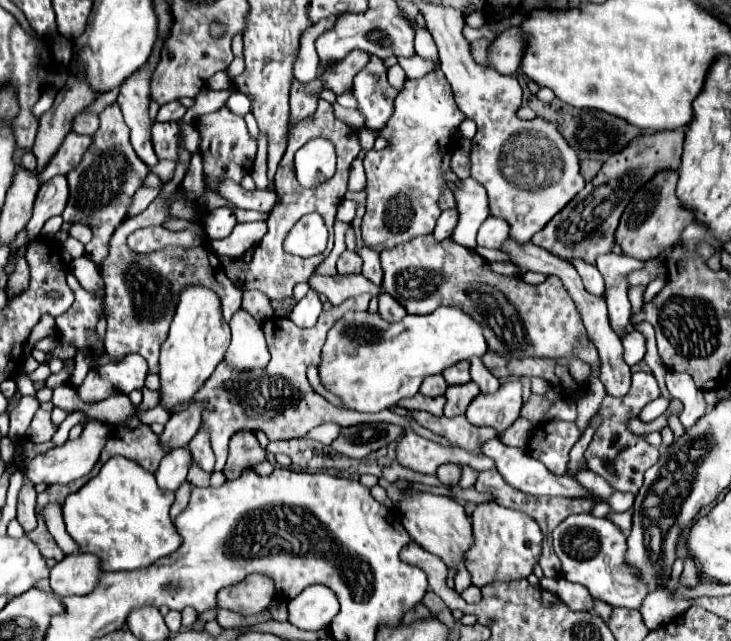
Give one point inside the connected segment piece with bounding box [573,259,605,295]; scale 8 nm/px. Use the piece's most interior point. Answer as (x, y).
(592, 279)

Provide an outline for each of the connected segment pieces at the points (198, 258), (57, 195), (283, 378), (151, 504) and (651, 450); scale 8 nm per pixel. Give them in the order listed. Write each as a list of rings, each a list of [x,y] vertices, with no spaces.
[[[183,189],[175,191],[169,203],[155,199],[143,213],[125,219],[111,237],[107,259],[103,259],[101,275],[105,281],[105,301],[107,301],[107,337],[105,337],[105,353],[111,357],[111,363],[119,363],[129,353],[139,353],[149,363],[149,373],[159,373],[159,347],[167,339],[169,325],[173,319],[173,311],[179,301],[179,291],[185,285],[205,285],[211,287],[223,305],[225,321],[241,307],[241,291],[227,279],[223,265],[217,255],[207,247],[181,249],[179,257],[167,253],[149,253],[139,255],[129,249],[127,237],[139,229],[139,225],[161,225],[169,215],[169,207],[175,199],[185,199]]]
[[[55,177],[47,183],[41,183],[37,199],[35,199],[33,217],[27,223],[27,241],[29,243],[39,237],[41,227],[49,217],[63,213],[63,209],[67,205],[67,197],[69,197],[67,177]]]
[[[359,295],[355,299],[345,301],[339,307],[333,307],[333,311],[323,311],[317,325],[311,329],[301,329],[291,323],[287,317],[275,317],[267,319],[263,323],[263,333],[269,345],[271,361],[267,367],[259,371],[231,371],[227,363],[219,363],[213,375],[203,383],[203,387],[195,393],[197,403],[203,403],[203,419],[201,427],[209,429],[211,435],[211,447],[217,457],[215,471],[221,471],[227,461],[227,445],[233,433],[237,431],[263,431],[269,441],[279,439],[297,439],[307,435],[313,427],[321,423],[339,423],[341,427],[351,427],[355,423],[375,421],[377,417],[357,411],[343,411],[327,403],[321,395],[317,395],[311,385],[307,383],[307,367],[315,365],[319,367],[321,349],[327,337],[327,331],[333,327],[337,319],[341,319],[347,311],[365,311],[369,305],[369,295]]]
[[[113,457],[81,491],[67,497],[63,519],[67,533],[79,543],[81,551],[101,559],[103,571],[131,571],[175,553],[183,543],[169,517],[171,505],[173,493],[163,491],[153,473],[147,473],[125,457]]]
[[[639,371],[639,373],[633,373],[631,389],[623,399],[605,395],[605,399],[601,401],[601,407],[597,411],[601,415],[601,425],[593,433],[593,439],[585,451],[585,461],[587,461],[587,469],[601,475],[615,491],[637,495],[639,487],[643,485],[643,473],[659,461],[657,447],[649,445],[643,435],[635,435],[635,433],[627,431],[627,421],[631,417],[639,417],[641,409],[657,397],[661,397],[661,389],[659,389],[655,377],[651,373]]]

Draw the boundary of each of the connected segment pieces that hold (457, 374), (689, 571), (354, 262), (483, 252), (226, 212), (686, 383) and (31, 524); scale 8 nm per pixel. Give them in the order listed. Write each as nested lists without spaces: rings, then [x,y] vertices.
[[[469,361],[451,365],[447,371],[443,371],[443,377],[445,377],[447,385],[465,385],[465,383],[469,383],[469,381],[471,381],[471,375],[469,375]]]
[[[691,555],[685,559],[685,569],[683,569],[683,575],[681,575],[681,583],[683,585],[689,585],[689,587],[695,587],[697,585],[697,579],[699,579],[699,573],[697,573],[697,567],[695,567],[695,561],[691,559]]]
[[[343,251],[343,255],[337,261],[337,269],[341,275],[349,275],[349,273],[359,273],[361,271],[361,257],[355,255],[353,251]]]
[[[477,246],[475,251],[481,255],[487,262],[492,263],[495,261],[511,261],[506,253],[500,250],[487,249],[485,247]]]
[[[227,207],[213,209],[203,219],[205,233],[207,233],[209,239],[223,239],[223,237],[231,235],[235,223],[237,223],[235,213]]]
[[[667,372],[665,377],[665,385],[672,397],[681,400],[684,409],[679,419],[685,429],[690,428],[694,423],[705,415],[705,399],[703,399],[703,391],[694,385],[692,377],[687,373]]]
[[[23,483],[19,491],[19,501],[17,501],[17,521],[25,529],[25,533],[33,531],[37,527],[37,493],[33,489],[33,483]]]

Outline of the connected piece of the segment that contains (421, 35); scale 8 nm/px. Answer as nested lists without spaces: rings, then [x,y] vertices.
[[[407,19],[407,21],[417,27],[415,29],[417,31],[417,35],[415,35],[415,51],[417,51],[417,55],[437,61],[437,47],[435,47],[435,41],[433,41],[431,33],[425,27],[419,27],[413,19]]]

